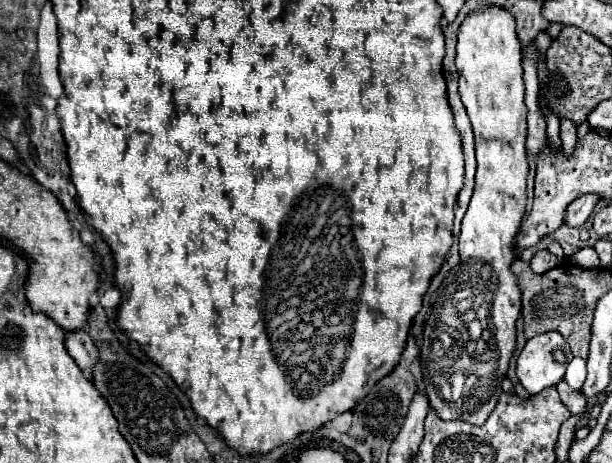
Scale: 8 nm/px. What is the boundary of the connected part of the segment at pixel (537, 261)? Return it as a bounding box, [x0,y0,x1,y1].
[530,250,560,274]

